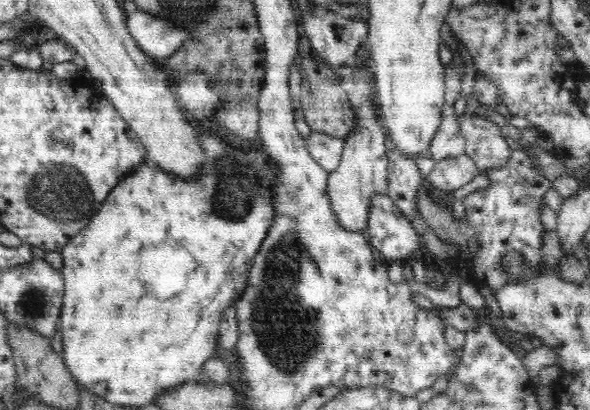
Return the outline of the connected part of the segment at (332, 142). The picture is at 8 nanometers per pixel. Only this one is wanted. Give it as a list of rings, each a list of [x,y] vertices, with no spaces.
[[[311,132],[306,138],[307,152],[328,172],[335,171],[343,158],[344,139]]]

